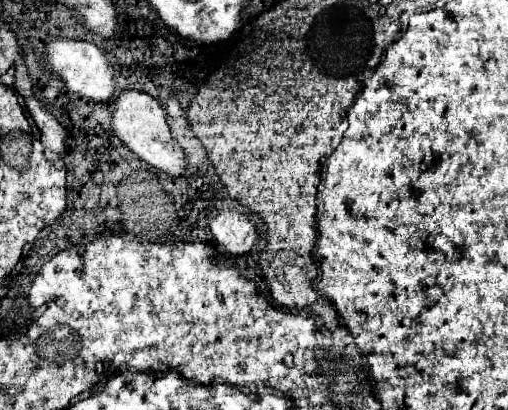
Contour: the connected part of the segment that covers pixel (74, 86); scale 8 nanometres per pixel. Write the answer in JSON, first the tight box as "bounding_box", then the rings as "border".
{"bounding_box":[45,38,115,102],"border":[[[55,38],[47,44],[45,52],[47,64],[53,68],[57,76],[63,78],[69,90],[93,98],[97,102],[109,102],[113,100],[115,92],[115,68],[107,62],[103,52],[91,44],[91,42],[81,42],[81,40],[67,40],[67,38]]]}

